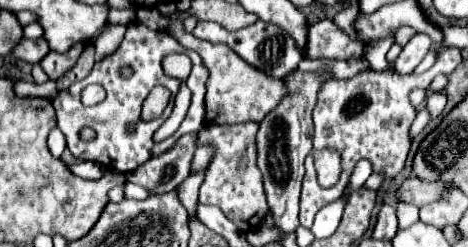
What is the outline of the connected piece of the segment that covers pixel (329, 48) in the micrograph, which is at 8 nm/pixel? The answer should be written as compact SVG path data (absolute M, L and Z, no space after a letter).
M331 19L309 27L307 43L303 47L305 59L351 59L363 57L363 45L347 37Z

